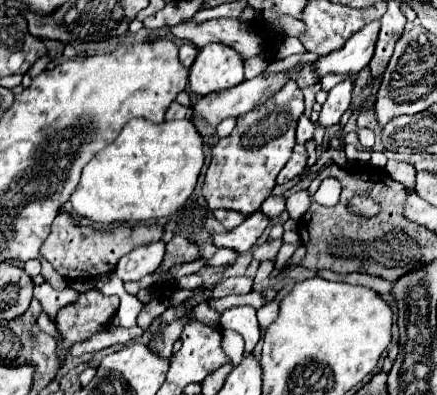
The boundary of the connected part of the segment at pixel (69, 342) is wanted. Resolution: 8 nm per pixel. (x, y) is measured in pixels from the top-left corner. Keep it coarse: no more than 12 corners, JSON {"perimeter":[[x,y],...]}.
{"perimeter":[[85,291],[55,315],[63,349],[109,327],[117,295]]}

